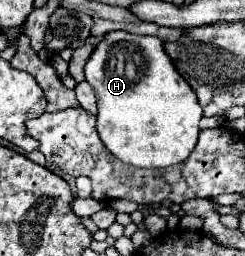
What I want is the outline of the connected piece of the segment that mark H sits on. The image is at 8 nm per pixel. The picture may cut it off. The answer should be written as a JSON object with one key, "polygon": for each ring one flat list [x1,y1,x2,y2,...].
{"polygon":[[108,32,84,66,86,82,98,98,98,136,124,164,168,168,184,162,196,146,202,108,194,90,176,72,158,36]]}

